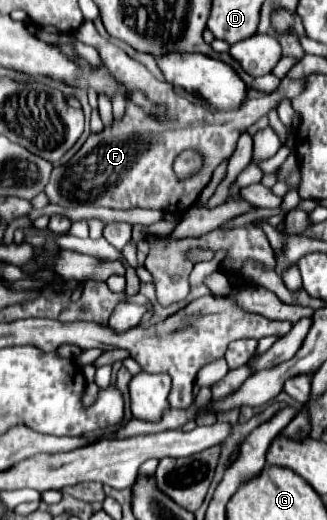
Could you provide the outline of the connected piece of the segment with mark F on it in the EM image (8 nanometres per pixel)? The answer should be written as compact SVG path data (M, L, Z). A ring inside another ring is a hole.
M85 21L81 29L75 33L75 37L81 43L93 45L101 53L105 65L109 67L113 77L117 77L117 81L129 85L129 89L141 89L141 93L145 93L149 101L165 105L165 109L169 109L169 117L149 117L149 113L137 109L133 101L127 101L123 119L119 121L113 119L113 123L105 127L101 133L89 135L83 147L73 155L77 159L53 169L45 193L49 197L49 203L61 207L91 205L93 201L93 207L109 207L109 209L141 207L141 209L159 209L167 213L187 211L199 199L215 167L223 159L231 157L239 135L247 131L247 127L255 125L261 117L265 117L271 109L277 109L283 97L293 99L305 89L305 79L289 81L285 77L275 93L263 95L259 99L247 99L245 105L241 105L241 109L209 111L209 107L205 107L203 103L193 103L177 95L173 91L173 85L155 79L139 61L131 59L125 51L105 41L93 27L93 21ZM183 149L197 149L205 157L201 173L189 177L187 181L179 181L173 173L173 161Z

